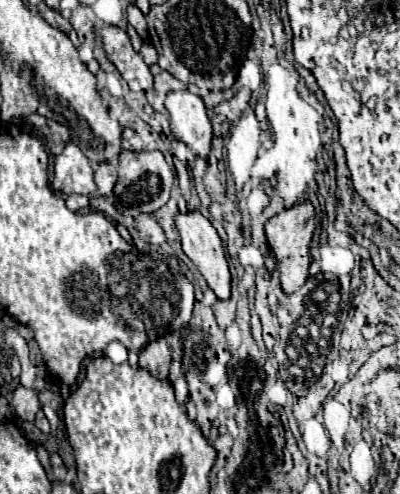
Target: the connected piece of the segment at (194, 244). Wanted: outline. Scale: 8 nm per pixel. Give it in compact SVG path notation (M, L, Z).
M200 210L178 214L174 220L176 220L176 228L180 232L180 238L182 238L184 254L198 266L200 274L206 278L206 282L214 290L214 294L218 298L228 298L230 296L230 270L228 270L228 262L226 262L226 256L222 250L222 240L218 236L216 228L210 224L208 218L204 218L200 214Z

